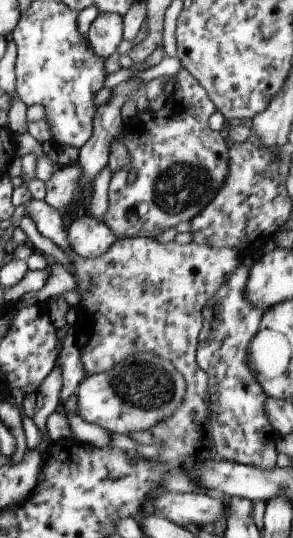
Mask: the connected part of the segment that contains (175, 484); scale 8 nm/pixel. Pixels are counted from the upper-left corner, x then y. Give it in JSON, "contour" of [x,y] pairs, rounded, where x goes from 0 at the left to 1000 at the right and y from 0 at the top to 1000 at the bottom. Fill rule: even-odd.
{"contour":[[[109,368],[65,392],[109,407],[130,433],[171,444],[253,496],[242,511],[273,556],[249,571],[259,597],[235,608],[235,621],[259,628],[294,699],[355,693],[464,652],[539,660],[614,691],[635,719],[628,742],[580,775],[560,775],[502,797],[519,807],[519,827],[546,835],[532,849],[502,857],[532,857],[560,868],[546,911],[580,916],[676,913],[642,887],[642,875],[669,857],[727,853],[737,842],[710,794],[706,697],[669,675],[669,641],[703,565],[819,489],[816,465],[792,459],[727,463],[655,450],[608,454],[594,446],[539,452],[526,442],[457,439],[399,442],[334,478],[283,480],[232,459],[215,396]]]}

